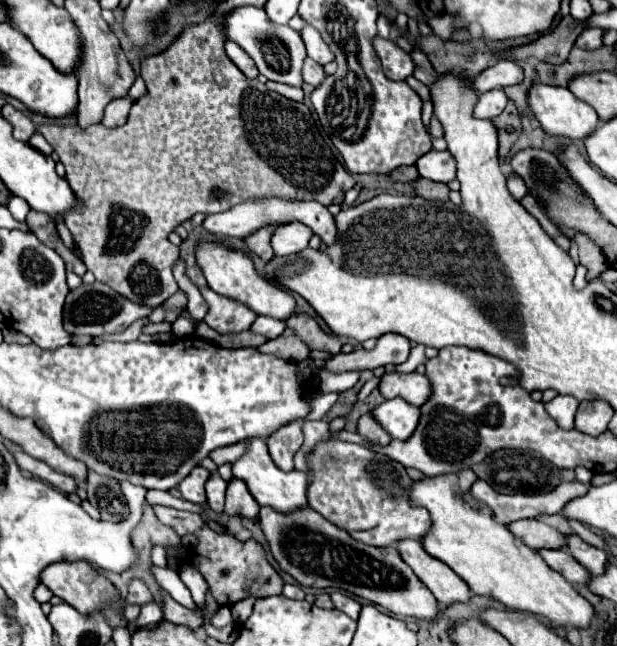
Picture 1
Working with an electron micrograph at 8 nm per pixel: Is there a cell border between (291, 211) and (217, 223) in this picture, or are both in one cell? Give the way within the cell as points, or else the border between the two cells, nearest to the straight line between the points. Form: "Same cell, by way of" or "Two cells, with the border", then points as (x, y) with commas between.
Same cell, by way of (254, 210)

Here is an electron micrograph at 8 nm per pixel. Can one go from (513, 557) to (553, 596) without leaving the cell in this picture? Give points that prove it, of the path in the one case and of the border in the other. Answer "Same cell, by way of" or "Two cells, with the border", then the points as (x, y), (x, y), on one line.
Same cell, by way of (530, 582)

